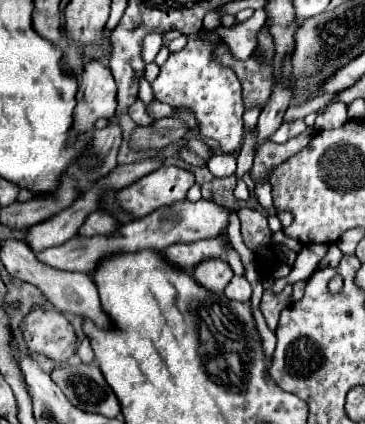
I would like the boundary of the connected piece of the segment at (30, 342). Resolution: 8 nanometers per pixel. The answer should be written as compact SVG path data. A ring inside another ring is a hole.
M36 308L22 322L20 330L30 354L44 354L56 364L66 364L76 350L78 338L74 326L52 308Z

